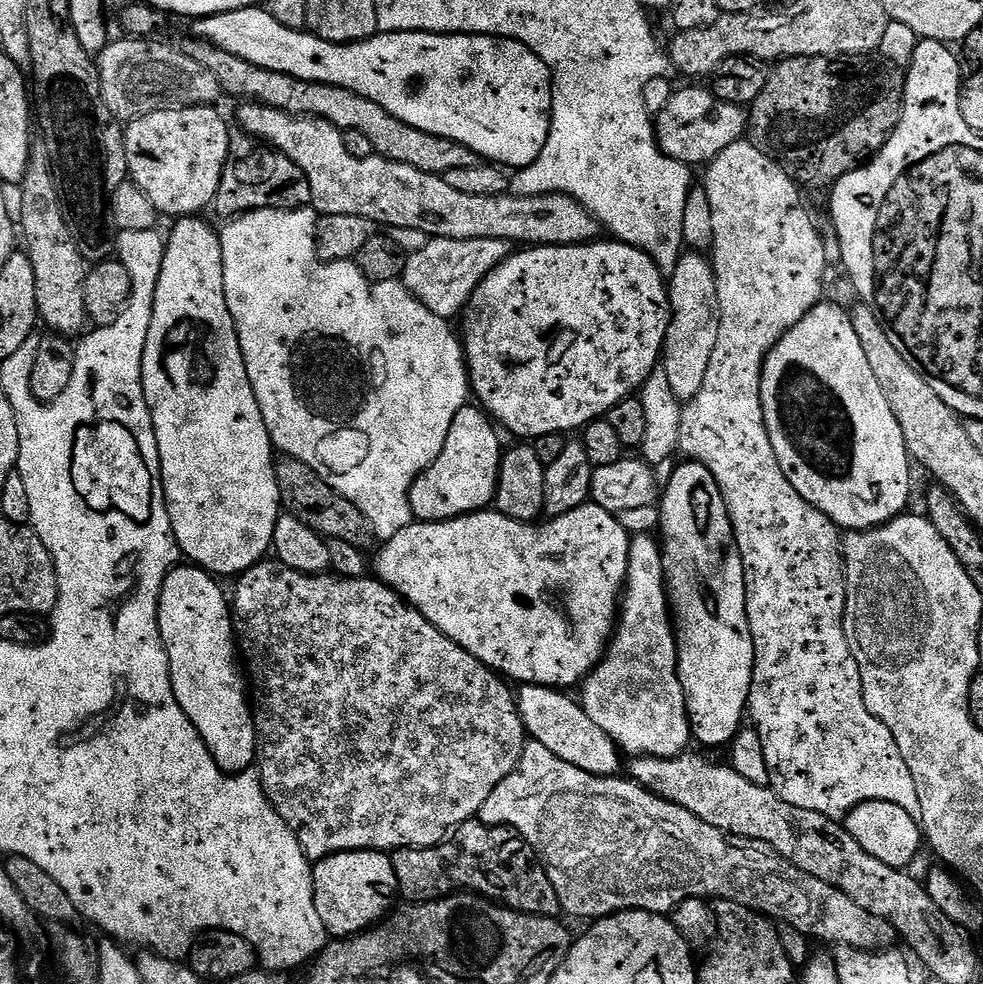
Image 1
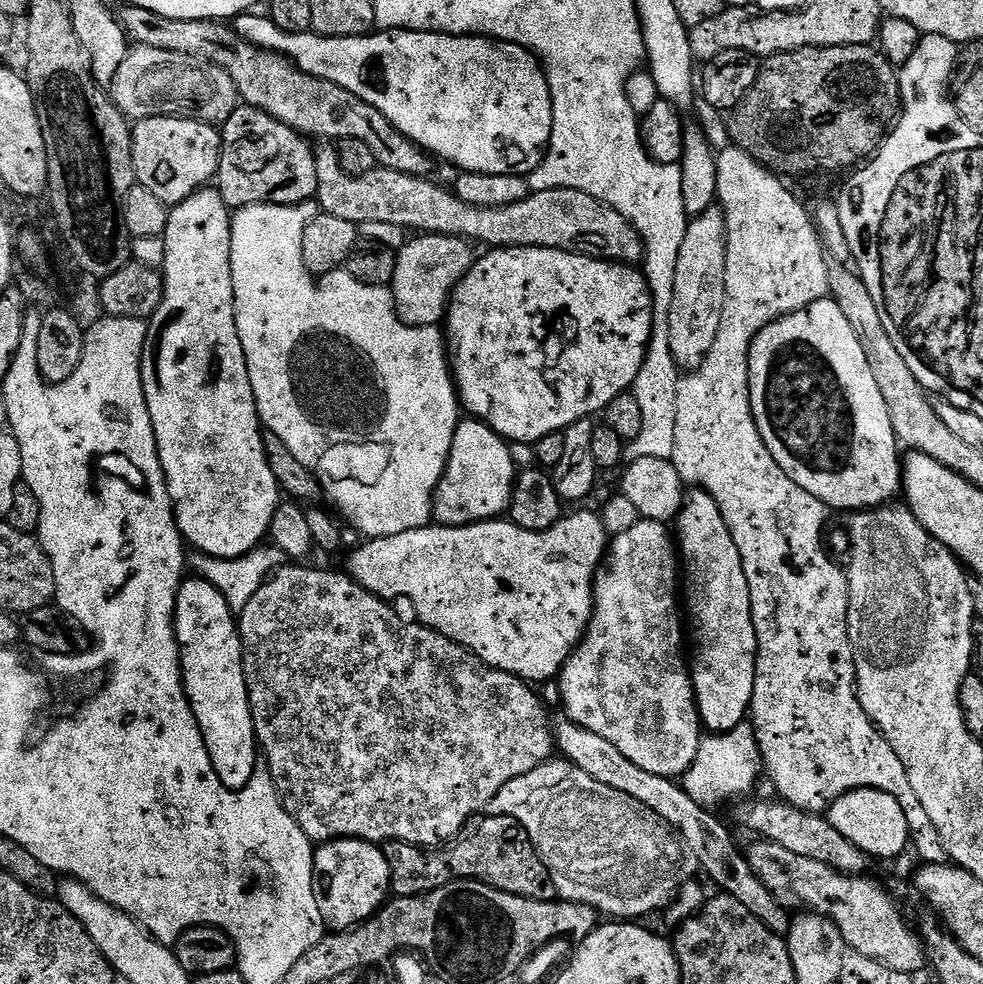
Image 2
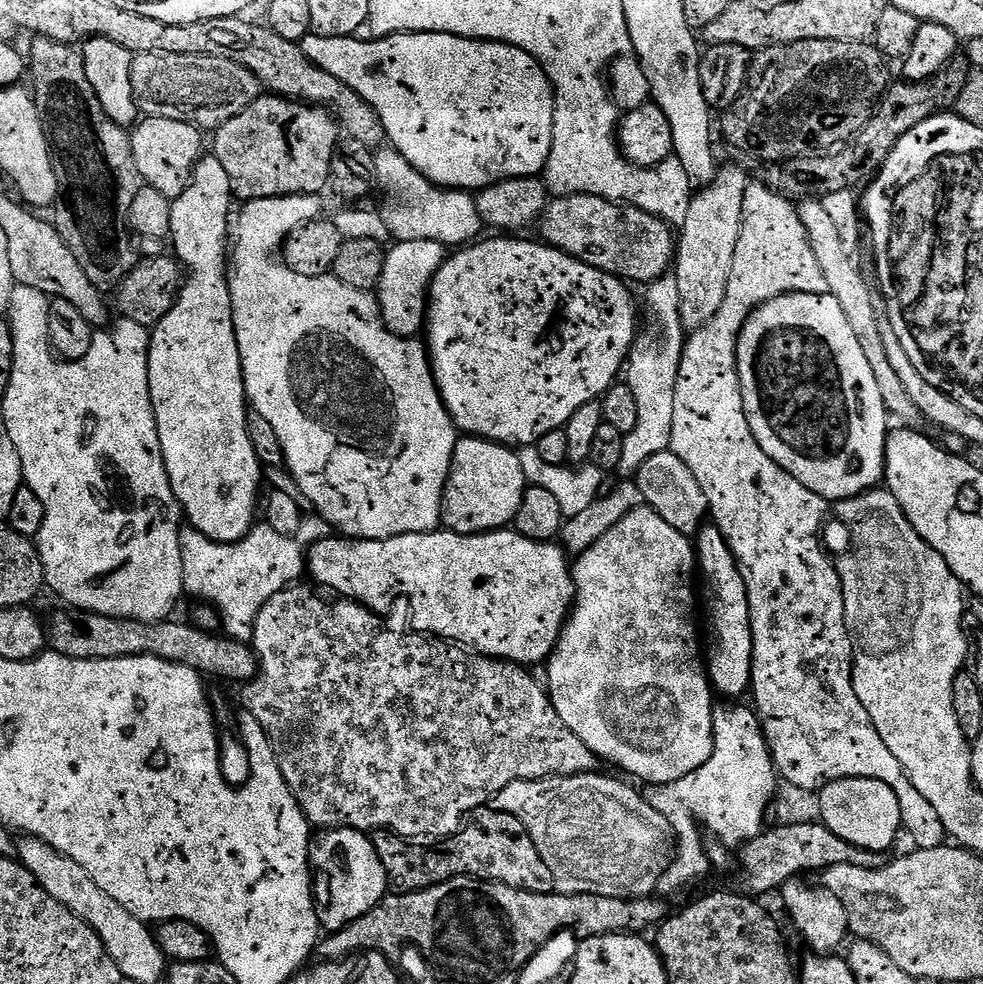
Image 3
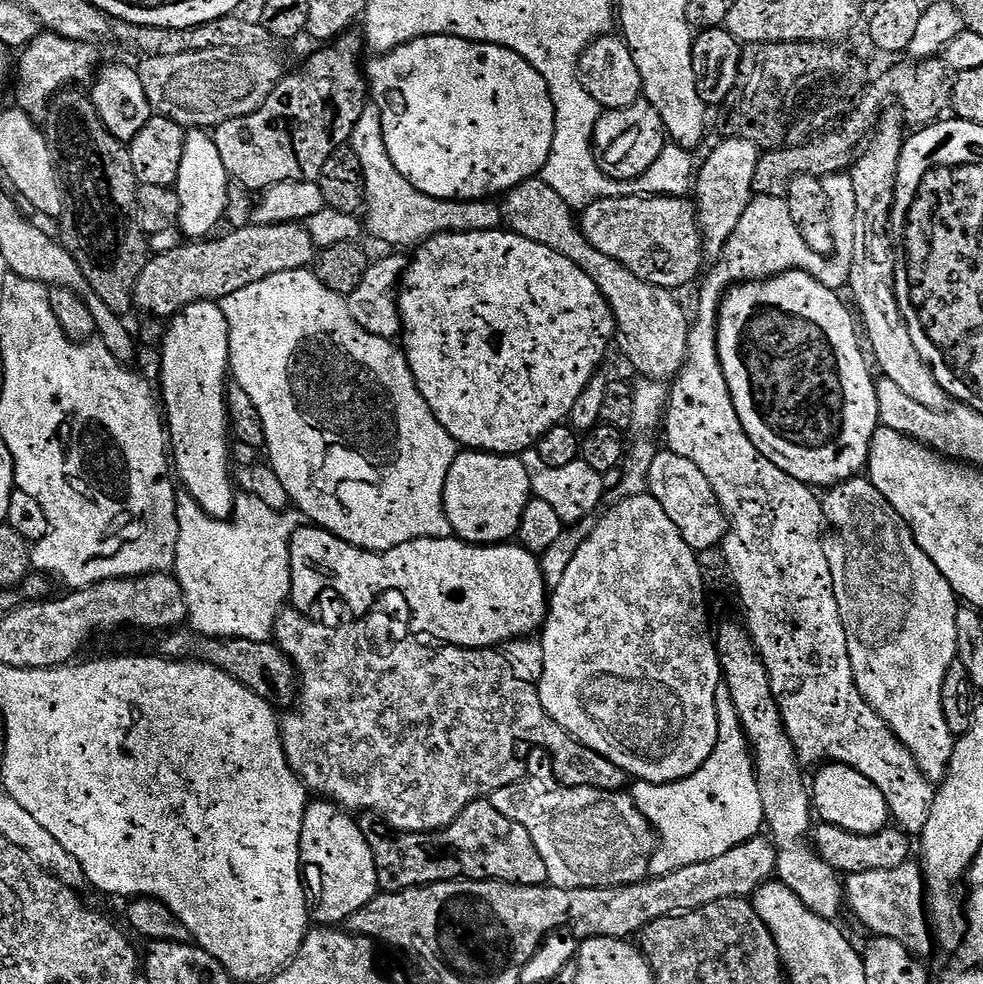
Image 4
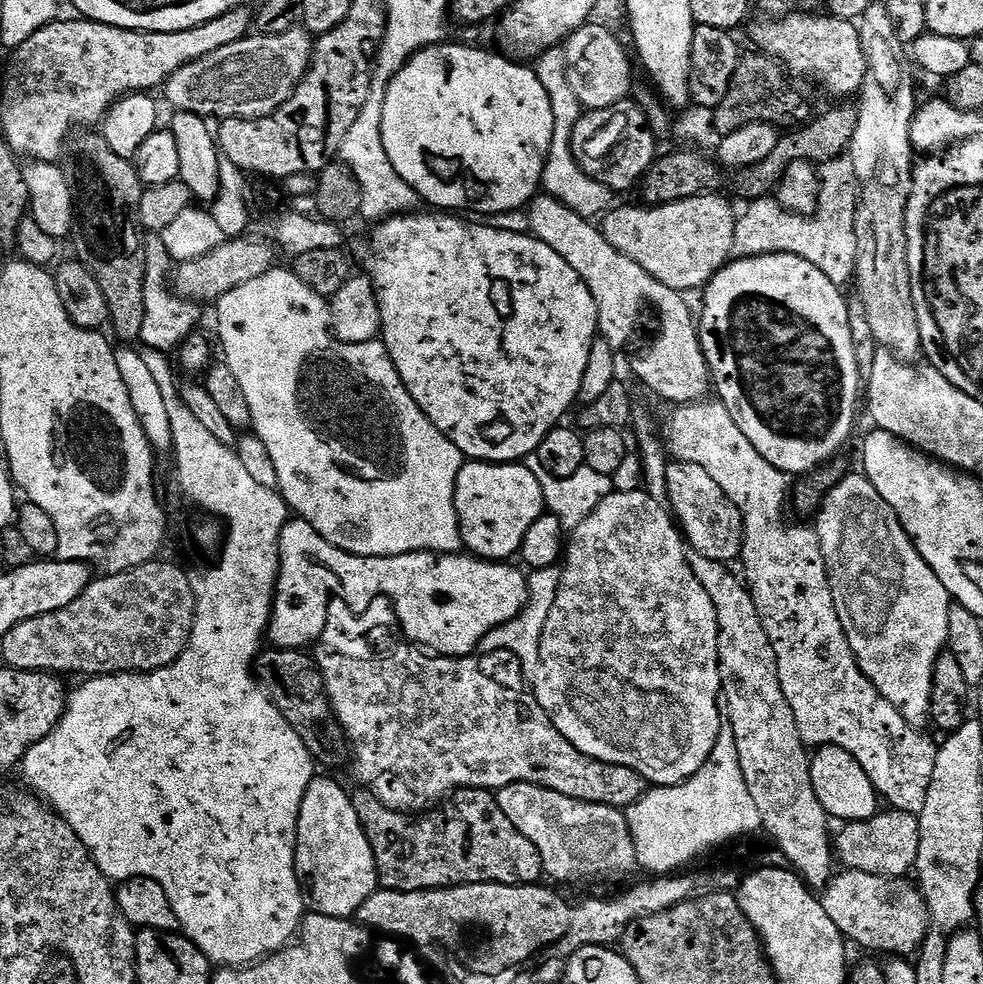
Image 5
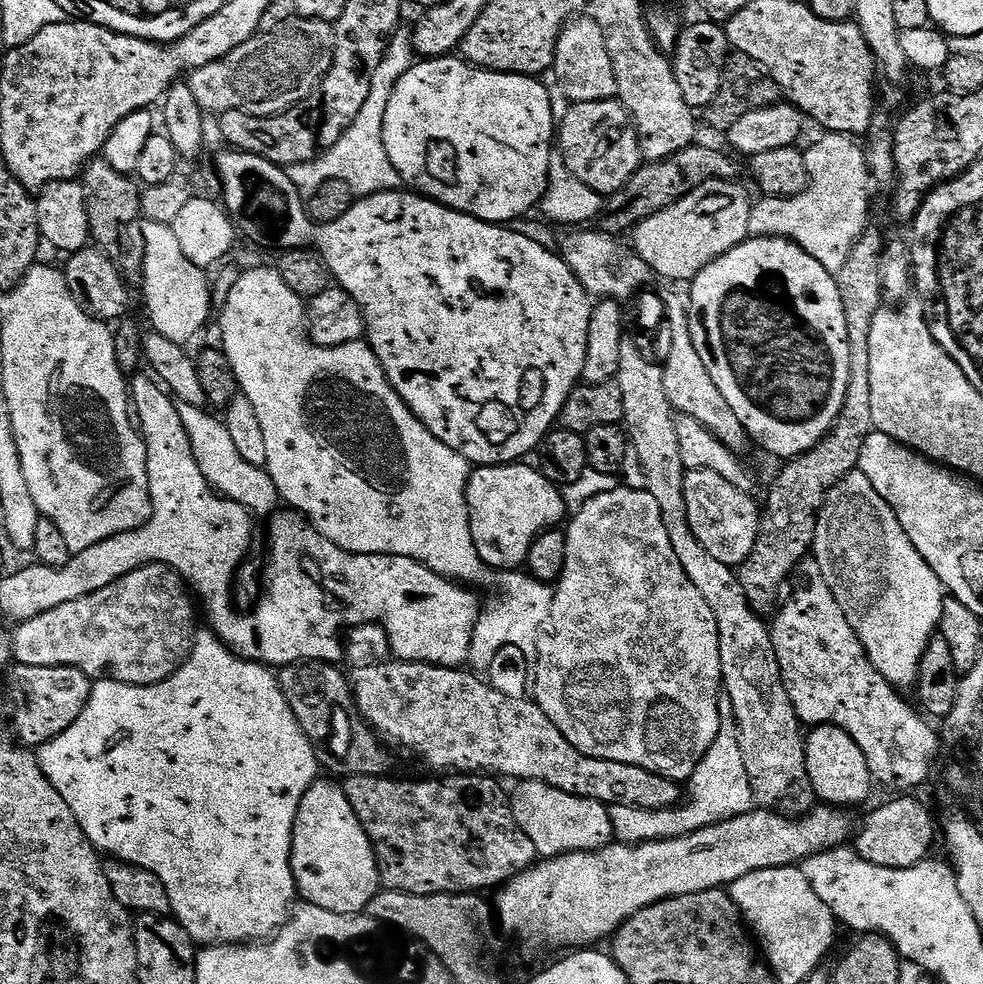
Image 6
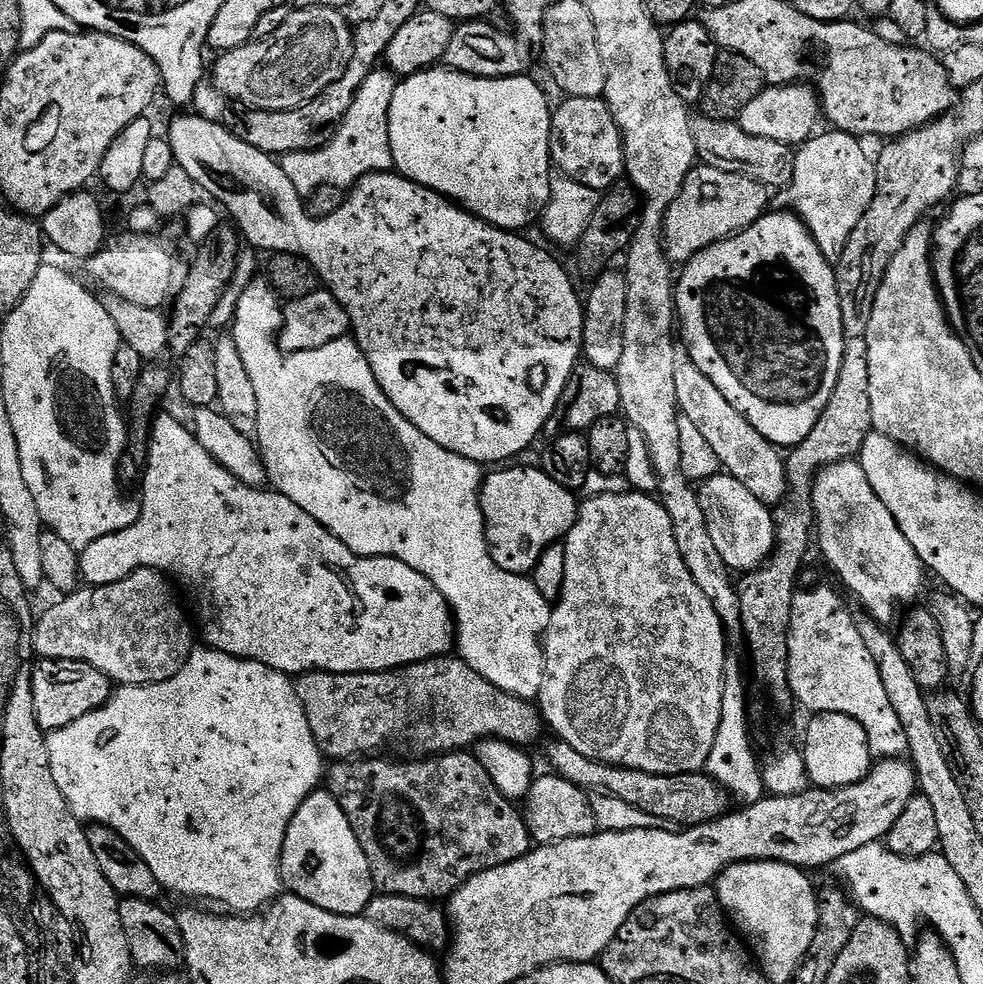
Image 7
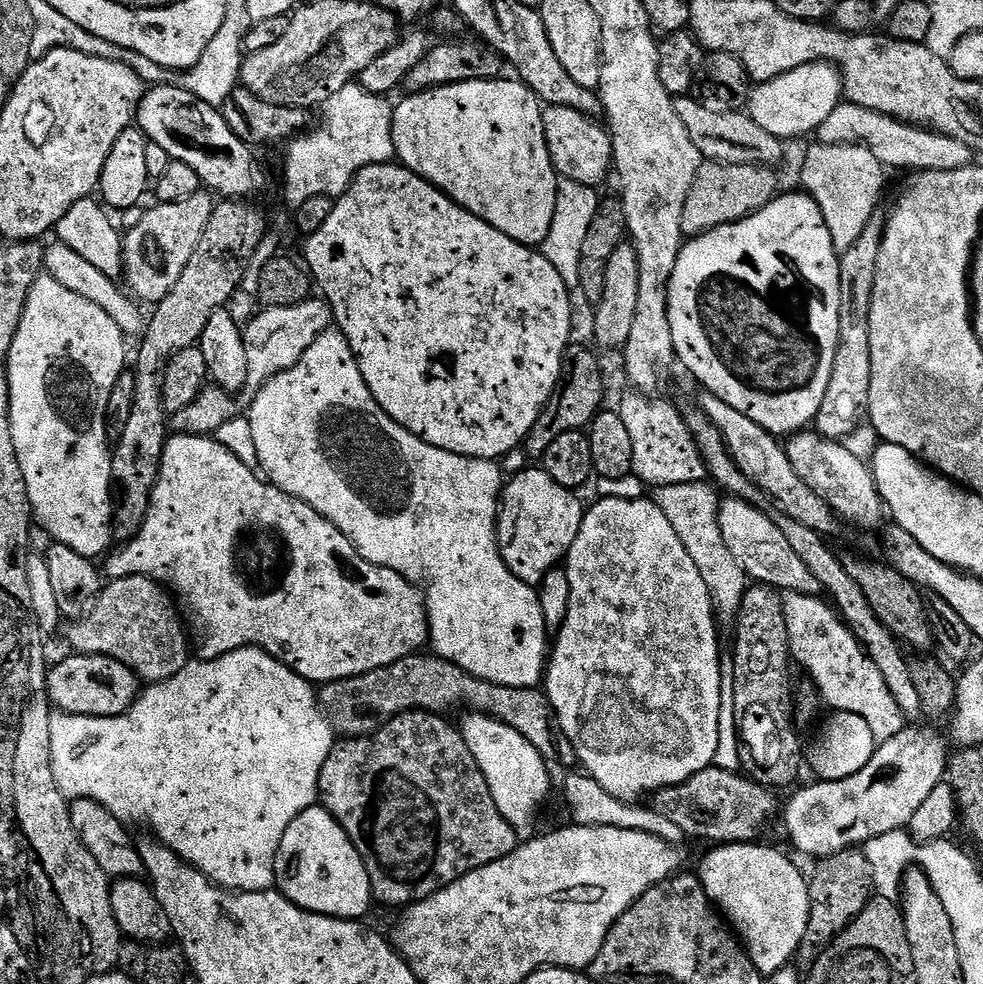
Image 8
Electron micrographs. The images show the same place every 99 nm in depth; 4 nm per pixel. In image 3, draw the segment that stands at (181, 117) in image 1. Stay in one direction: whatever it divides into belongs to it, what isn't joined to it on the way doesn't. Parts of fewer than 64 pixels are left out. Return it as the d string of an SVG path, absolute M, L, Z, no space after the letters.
M174 118L141 119L131 129L134 162L138 162L138 170L147 187L158 190L158 194L166 194L166 198L174 201L180 197L182 190L192 181L196 164L205 151L201 129L186 122L174 122Z

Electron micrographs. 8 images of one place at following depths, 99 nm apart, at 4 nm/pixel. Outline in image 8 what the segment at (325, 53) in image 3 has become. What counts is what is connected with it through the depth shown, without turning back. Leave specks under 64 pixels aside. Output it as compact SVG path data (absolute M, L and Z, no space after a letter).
M519 79L471 80L405 95L392 114L395 159L514 242L543 245L560 185L542 130L542 104Z

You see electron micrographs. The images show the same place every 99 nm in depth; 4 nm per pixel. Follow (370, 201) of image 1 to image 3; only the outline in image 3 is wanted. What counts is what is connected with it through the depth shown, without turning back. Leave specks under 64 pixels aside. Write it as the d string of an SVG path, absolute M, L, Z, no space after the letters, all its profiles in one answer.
M574 194L549 199L538 221L539 228L543 243L633 285L647 286L659 276L669 275L676 259L678 240L665 220L597 196Z

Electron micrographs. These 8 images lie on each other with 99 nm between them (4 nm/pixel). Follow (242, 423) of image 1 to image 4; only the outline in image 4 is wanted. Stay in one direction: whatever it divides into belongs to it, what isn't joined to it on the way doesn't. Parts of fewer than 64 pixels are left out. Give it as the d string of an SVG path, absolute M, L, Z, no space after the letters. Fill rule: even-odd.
M194 128L184 133L182 166L178 166L175 190L180 203L178 228L189 241L199 242L211 237L216 227L225 219L228 204L230 177L218 154L215 135L203 128ZM203 300L186 306L171 317L169 324L172 325L167 325L158 348L158 392L162 397L162 416L170 437L174 472L183 491L185 488L192 495L191 503L215 520L226 520L236 508L238 495L238 489L232 485L234 463L228 423L230 329L226 314L217 301Z

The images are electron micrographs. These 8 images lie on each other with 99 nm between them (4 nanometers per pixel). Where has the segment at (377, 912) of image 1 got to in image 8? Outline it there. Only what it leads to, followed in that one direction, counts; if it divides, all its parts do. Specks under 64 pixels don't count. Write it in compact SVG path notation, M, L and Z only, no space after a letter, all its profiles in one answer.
M323 806L307 808L294 822L290 822L290 830L282 834L282 842L276 851L276 883L275 887L294 906L298 906L307 912L333 916L339 920L363 921L368 907L373 907L372 887L370 886L370 874L366 870L364 860L358 854L354 842L342 830L342 826L328 813Z

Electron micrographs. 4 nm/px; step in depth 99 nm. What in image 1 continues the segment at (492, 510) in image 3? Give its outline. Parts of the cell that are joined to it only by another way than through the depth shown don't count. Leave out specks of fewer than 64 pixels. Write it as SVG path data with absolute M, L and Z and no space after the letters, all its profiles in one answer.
M465 406L454 414L454 426L446 434L442 454L412 483L410 510L417 521L434 524L485 511L495 501L502 451L494 434L493 421L483 407Z

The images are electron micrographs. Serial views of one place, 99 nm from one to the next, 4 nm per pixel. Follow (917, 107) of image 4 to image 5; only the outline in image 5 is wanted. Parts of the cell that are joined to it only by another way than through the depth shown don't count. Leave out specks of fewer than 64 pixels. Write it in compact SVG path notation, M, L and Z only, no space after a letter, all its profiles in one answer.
M852 102L837 104L840 104L837 108L832 108L821 116L813 115L803 126L789 131L792 132L789 136L781 135L778 146L774 146L774 150L770 150L770 154L766 154L762 162L739 169L733 175L736 177L733 178L732 184L744 202L769 199L782 182L790 162L808 160L811 164L823 166L832 160L841 159L847 153L848 146L854 138L854 126L858 126L858 107Z

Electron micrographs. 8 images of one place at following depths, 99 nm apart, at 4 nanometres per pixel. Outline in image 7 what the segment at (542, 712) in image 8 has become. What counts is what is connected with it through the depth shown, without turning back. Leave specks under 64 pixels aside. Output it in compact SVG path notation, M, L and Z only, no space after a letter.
M459 655L436 656L405 668L394 668L390 672L355 672L334 674L333 672L305 672L295 681L296 693L306 710L306 722L314 734L314 742L325 757L333 761L350 760L365 754L376 754L379 748L408 732L408 748L413 757L436 758L441 754L468 750L482 740L504 740L508 744L529 746L540 740L546 725L539 707L533 701L523 700L506 690L498 690L478 670L470 670Z

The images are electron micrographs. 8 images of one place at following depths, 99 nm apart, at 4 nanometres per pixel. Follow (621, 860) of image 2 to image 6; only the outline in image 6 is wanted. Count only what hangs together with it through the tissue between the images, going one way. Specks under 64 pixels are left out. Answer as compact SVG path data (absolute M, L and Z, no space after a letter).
M521 780L515 787L510 792L514 822L518 822L522 834L526 834L526 838L534 842L537 857L565 856L571 852L597 852L599 848L606 848L613 843L609 805L566 794L566 790L558 790L537 780Z

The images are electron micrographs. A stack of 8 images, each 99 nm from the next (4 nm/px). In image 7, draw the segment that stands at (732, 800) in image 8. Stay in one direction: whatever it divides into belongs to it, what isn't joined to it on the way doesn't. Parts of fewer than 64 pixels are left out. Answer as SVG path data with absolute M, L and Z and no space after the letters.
M557 739L556 744L548 748L548 760L552 763L551 771L555 775L566 778L566 782L574 782L574 786L591 794L604 792L614 798L622 798L622 802L634 806L634 810L642 810L642 814L650 814L668 826L695 826L709 824L730 811L730 794L712 776L703 771L683 772L667 776L666 774L650 774L633 768L619 768L613 764L603 764L597 760L586 758L586 754L578 754L574 746L565 740Z

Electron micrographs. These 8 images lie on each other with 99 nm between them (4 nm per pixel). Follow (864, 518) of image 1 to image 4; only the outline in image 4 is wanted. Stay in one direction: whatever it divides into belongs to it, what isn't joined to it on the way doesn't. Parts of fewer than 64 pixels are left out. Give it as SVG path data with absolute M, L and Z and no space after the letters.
M784 272L780 276L769 276L766 280L750 280L747 284L738 284L729 288L724 295L723 302L720 303L720 318L716 324L718 358L722 362L722 374L726 374L726 386L730 390L730 398L734 402L734 410L742 422L742 430L750 438L750 442L754 442L757 450L766 458L770 458L770 462L774 462L774 466L778 466L778 470L790 474L790 478L794 478L798 482L815 486L817 489L821 488L820 490L847 480L857 479L867 469L870 442L874 438L876 429L881 427L878 398L876 397L876 380L874 375L872 376L873 369L866 359L866 352L862 347L861 337L858 335L857 321L854 319L849 305L847 303L844 305L840 301L840 295L841 293L837 289L822 286L822 282L818 282L810 274Z

